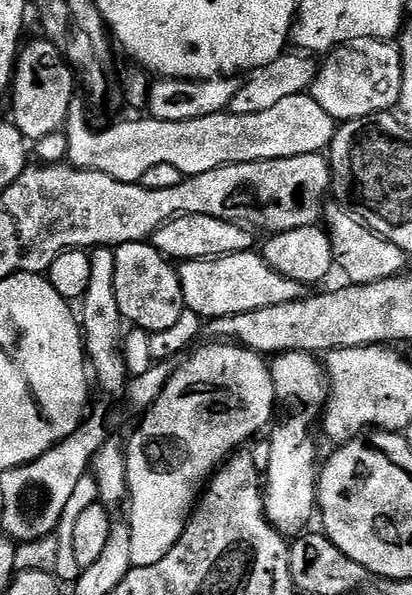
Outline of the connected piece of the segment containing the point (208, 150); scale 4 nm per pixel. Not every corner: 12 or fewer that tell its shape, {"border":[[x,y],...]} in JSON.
{"border":[[308,93],[248,115],[145,117],[102,133],[83,96],[67,162],[132,184],[323,152],[338,128]]}

